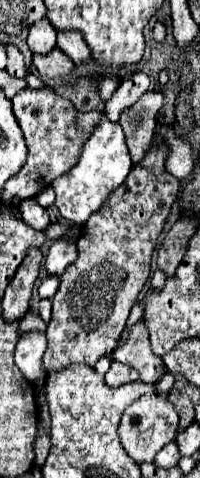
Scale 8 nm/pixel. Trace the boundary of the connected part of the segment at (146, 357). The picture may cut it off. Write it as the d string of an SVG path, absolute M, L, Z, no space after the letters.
M138 320L132 328L128 338L114 348L114 352L110 354L112 360L134 366L144 382L154 382L162 370L166 368L162 358L158 358L152 350L150 350L150 342L148 342L148 328L144 326L142 320Z

